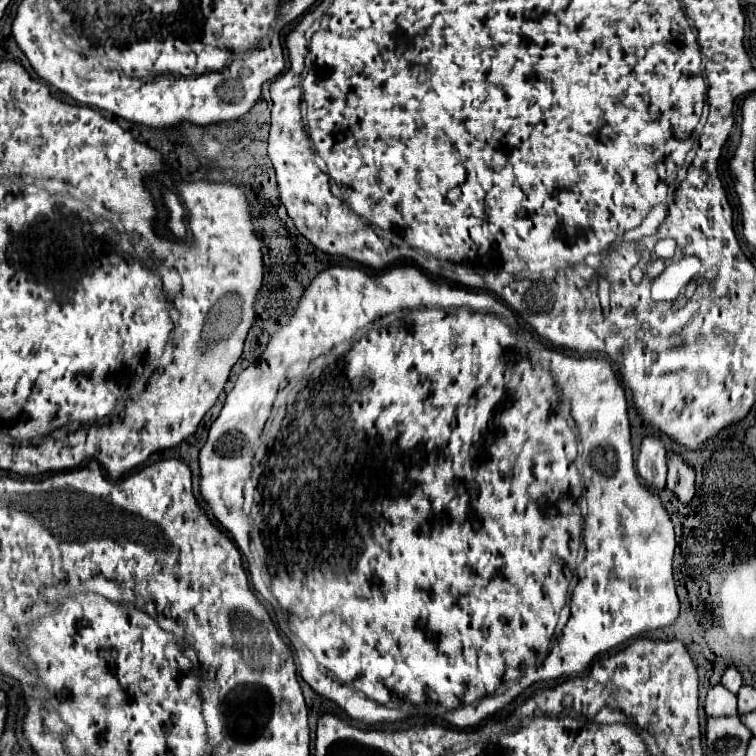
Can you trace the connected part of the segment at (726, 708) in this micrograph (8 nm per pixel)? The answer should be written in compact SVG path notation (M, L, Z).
M714 685L708 691L708 695L706 695L704 709L706 709L706 715L710 715L710 717L718 717L718 715L738 715L736 695L732 695L722 685Z

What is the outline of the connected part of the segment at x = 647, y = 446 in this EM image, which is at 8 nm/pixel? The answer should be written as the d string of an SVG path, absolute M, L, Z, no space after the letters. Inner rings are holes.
M646 435L640 445L638 473L646 485L654 489L664 489L666 485L666 449L658 435Z

